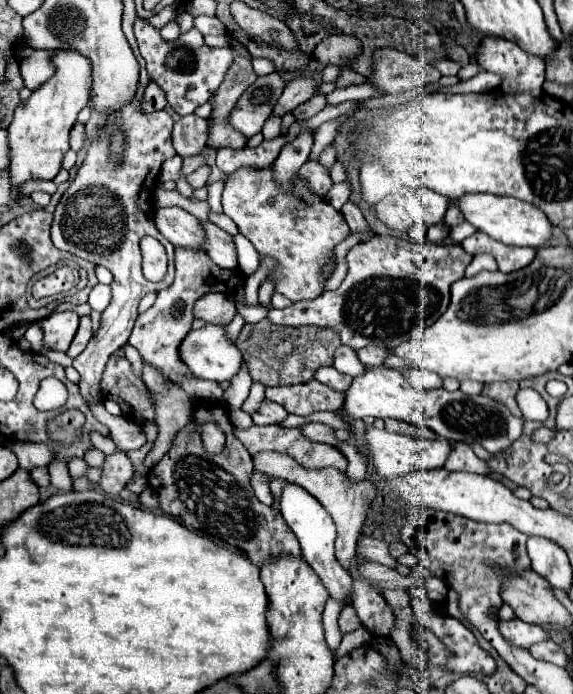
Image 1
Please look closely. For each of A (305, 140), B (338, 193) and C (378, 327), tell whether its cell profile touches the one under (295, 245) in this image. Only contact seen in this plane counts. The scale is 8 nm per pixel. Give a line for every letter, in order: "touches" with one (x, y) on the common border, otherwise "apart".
A: touches (279, 182)
B: touches (331, 204)
C: touches (308, 300)

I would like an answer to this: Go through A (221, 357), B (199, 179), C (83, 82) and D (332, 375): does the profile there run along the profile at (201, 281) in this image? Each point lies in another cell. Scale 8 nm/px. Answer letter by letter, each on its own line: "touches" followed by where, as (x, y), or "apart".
A: touches (181, 356)
B: apart
C: apart
D: apart

